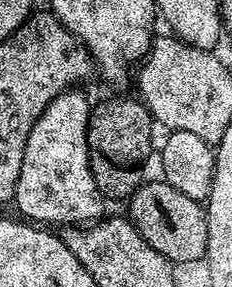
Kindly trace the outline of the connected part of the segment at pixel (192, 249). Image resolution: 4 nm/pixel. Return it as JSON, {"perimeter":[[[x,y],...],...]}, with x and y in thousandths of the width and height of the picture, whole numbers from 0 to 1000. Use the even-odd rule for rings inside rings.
{"perimeter":[[[716,631],[621,638],[565,676],[543,746],[569,784],[642,840],[642,854],[703,885],[741,920],[849,909],[892,885],[892,739],[879,711],[832,686],[797,686]]]}

